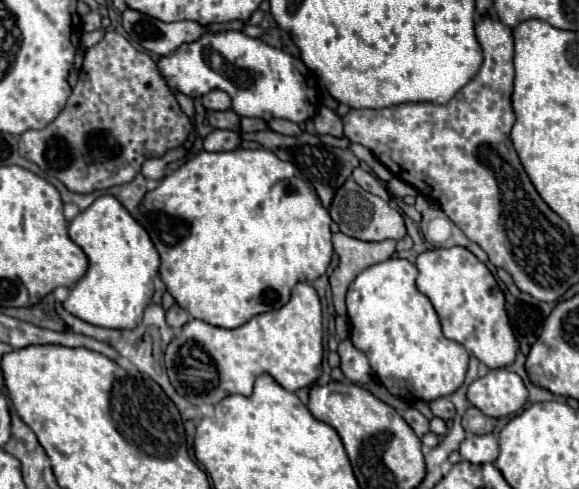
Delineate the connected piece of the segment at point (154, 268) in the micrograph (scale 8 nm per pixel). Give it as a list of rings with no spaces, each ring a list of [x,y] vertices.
[[[102,195],[86,211],[82,211],[74,221],[70,221],[68,235],[86,253],[88,271],[70,289],[70,295],[62,303],[62,307],[66,311],[70,311],[74,317],[78,317],[90,325],[98,325],[98,327],[106,327],[106,329],[134,329],[134,327],[138,327],[138,323],[142,321],[142,313],[152,299],[154,277],[158,275],[158,267],[160,267],[158,251],[154,249],[144,227],[134,221],[134,217],[122,207],[122,203],[116,197]]]

